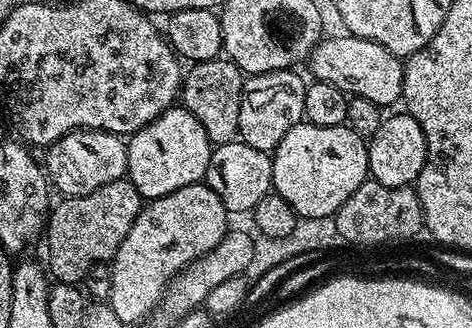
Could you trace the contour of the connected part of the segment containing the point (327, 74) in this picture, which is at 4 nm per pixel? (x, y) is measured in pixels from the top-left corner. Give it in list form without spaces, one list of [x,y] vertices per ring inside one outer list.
[[[340,33],[334,39],[322,38],[309,55],[307,66],[313,70],[312,78],[327,81],[335,89],[343,89],[345,94],[371,101],[375,106],[388,109],[393,102],[401,99],[405,64],[395,53],[383,49],[375,41],[367,41],[358,35]]]

